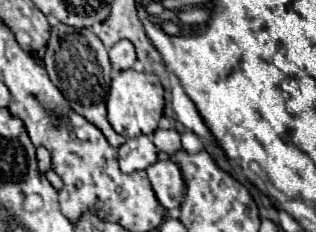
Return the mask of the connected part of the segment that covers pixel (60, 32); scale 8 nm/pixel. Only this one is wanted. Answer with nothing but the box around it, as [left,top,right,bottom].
[45,24,127,146]

